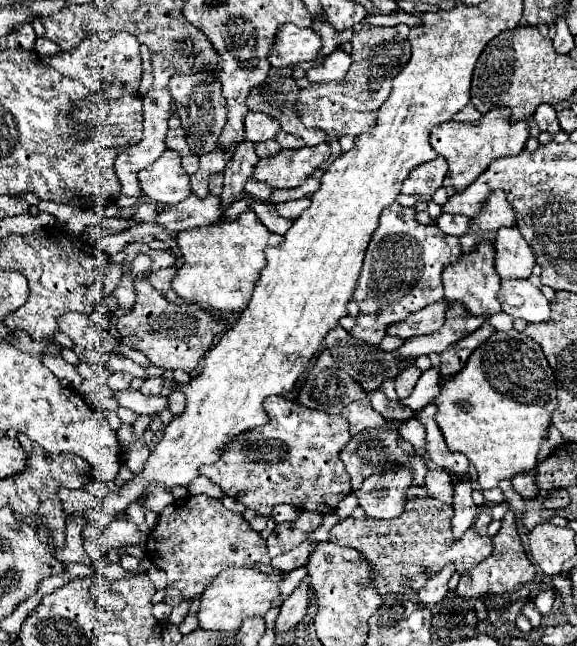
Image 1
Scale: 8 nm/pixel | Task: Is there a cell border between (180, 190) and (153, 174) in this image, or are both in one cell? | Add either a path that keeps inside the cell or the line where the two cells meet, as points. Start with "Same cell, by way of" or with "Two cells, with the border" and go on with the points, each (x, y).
Same cell, by way of (167, 180)

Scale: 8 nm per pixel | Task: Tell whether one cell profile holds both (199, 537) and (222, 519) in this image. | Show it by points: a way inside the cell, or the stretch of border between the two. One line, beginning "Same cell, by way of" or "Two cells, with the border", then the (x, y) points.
Same cell, by way of (208, 527)

